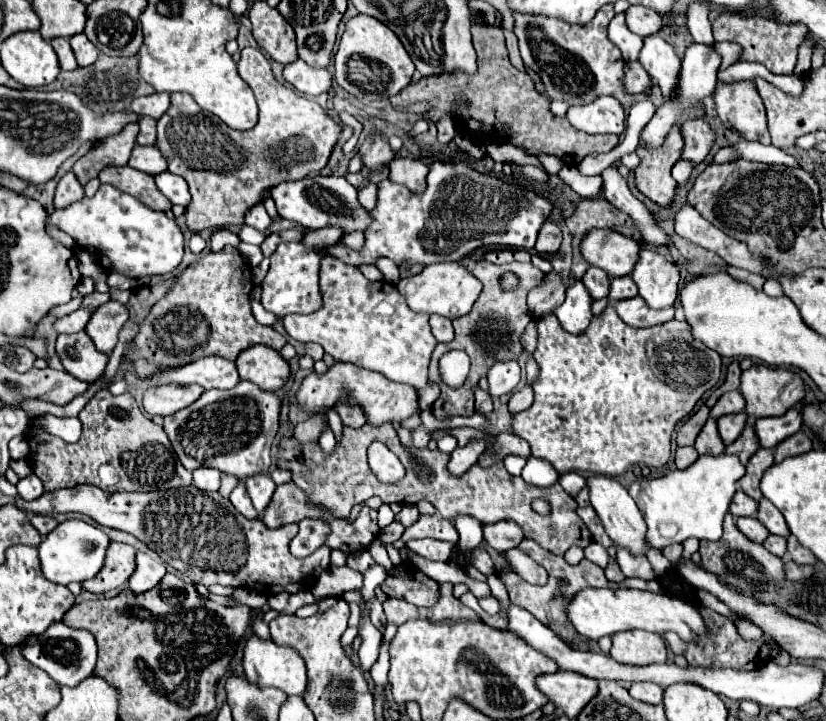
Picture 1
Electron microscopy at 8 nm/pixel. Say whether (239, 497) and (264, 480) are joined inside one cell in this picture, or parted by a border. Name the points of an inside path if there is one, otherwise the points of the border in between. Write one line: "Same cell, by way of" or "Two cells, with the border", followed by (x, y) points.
Two cells, with the border (245, 480), (246, 489), (250, 494), (250, 499), (252, 500), (254, 509), (256, 509), (260, 517)

